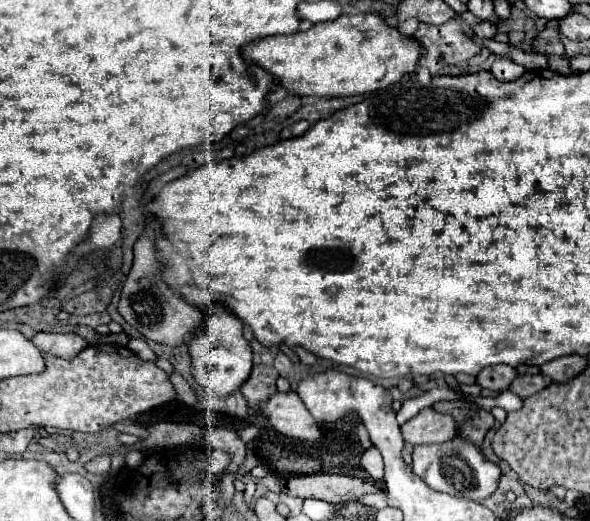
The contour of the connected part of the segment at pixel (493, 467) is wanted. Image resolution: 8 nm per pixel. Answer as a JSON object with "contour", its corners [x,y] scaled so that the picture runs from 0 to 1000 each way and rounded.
{"contour":[[[776,841],[759,845],[753,852],[725,852],[725,856],[705,856],[702,860],[702,883],[698,902],[705,914],[712,914],[732,940],[756,944],[766,952],[793,956],[793,960],[820,960],[837,948],[847,921],[847,898],[844,891],[820,879],[820,871],[797,856],[797,848],[783,848]]]}

